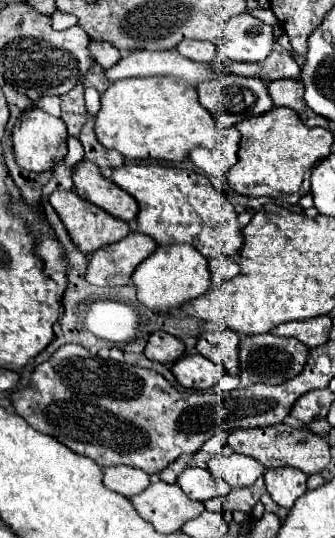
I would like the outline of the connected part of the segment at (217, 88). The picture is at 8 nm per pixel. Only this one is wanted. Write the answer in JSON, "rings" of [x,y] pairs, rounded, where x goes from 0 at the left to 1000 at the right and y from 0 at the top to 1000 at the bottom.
{"rings":[[[684,138],[684,141],[666,141],[660,149],[594,156],[588,171],[594,171],[600,197],[618,201],[636,212],[642,227],[666,238],[701,234],[707,227],[737,223],[737,216],[779,216],[815,201],[815,186],[803,178],[797,156],[785,149],[767,149],[767,145],[731,145],[731,141]]]}

